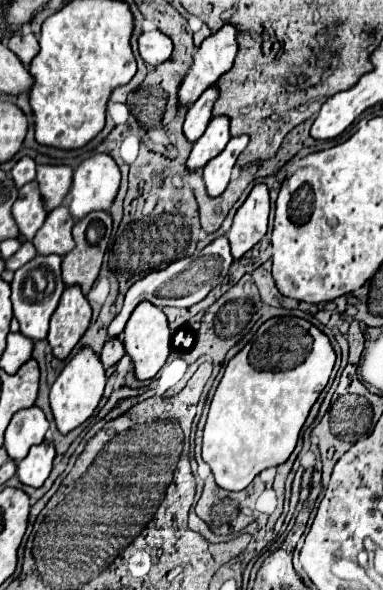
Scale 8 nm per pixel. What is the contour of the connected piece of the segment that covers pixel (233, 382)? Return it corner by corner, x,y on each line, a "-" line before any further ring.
311,322
309,334
313,334
309,358
301,366
293,366
293,370
253,370
249,366
249,344
229,360
211,400
201,452
203,460
211,466
217,486
223,490
245,490
259,472
279,466
291,456
301,426
327,386
335,364
329,338

